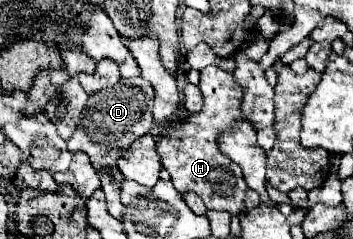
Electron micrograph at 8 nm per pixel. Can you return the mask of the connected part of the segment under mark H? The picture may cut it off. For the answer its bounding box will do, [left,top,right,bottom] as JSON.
[156,66,248,216]

